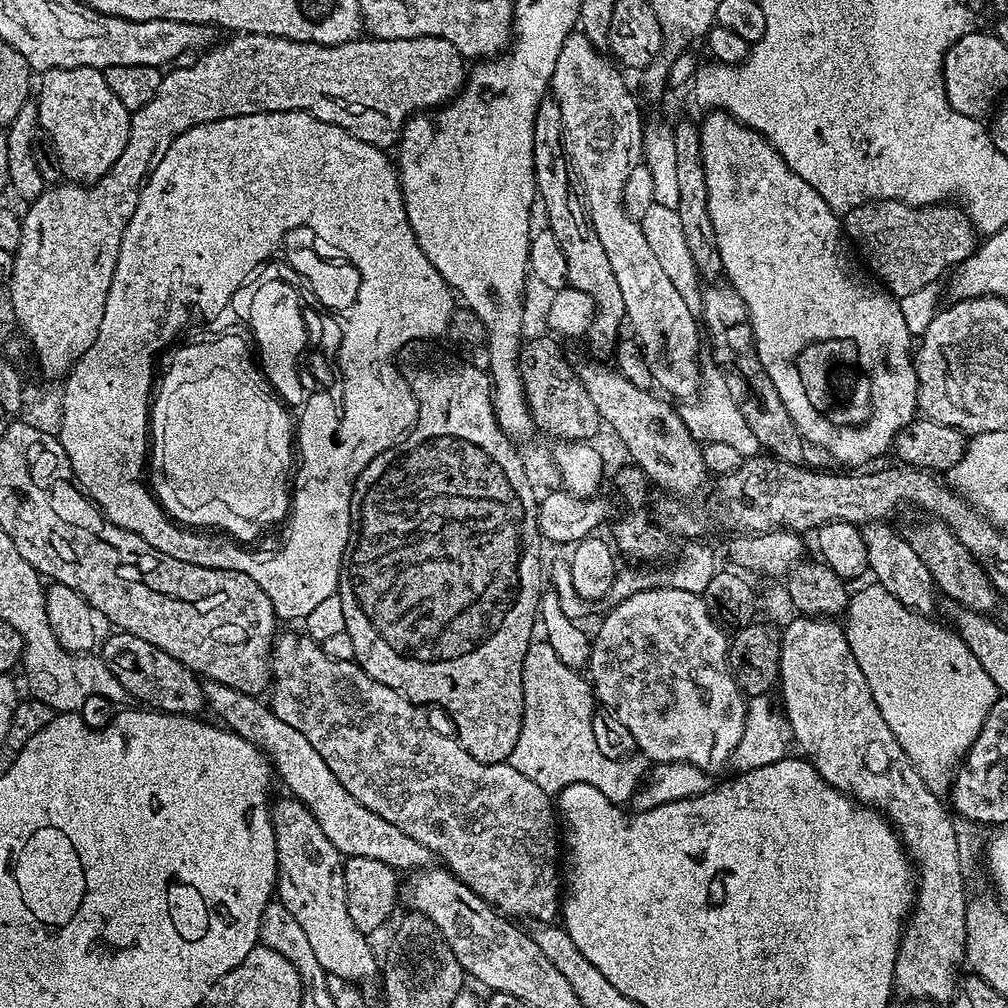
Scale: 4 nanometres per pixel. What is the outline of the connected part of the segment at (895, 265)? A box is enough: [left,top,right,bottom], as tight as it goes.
[842,200,978,298]

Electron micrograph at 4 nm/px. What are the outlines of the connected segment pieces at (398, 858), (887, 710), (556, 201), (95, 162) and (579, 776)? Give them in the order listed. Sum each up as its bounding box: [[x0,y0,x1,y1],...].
[[204,681,433,874],[843,582,998,794],[534,98,625,358],[35,68,132,184],[507,638,650,806]]

